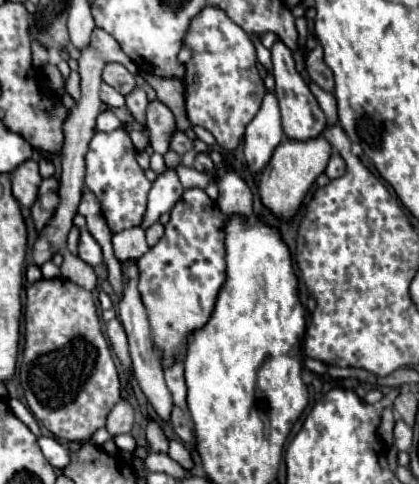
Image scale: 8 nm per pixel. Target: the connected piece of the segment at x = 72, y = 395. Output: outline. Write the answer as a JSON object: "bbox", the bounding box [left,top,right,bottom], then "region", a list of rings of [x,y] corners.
{"bbox":[17,279,121,441],"region":[[[41,279],[29,285],[25,293],[25,343],[23,355],[17,363],[17,373],[27,405],[35,419],[41,421],[57,439],[77,441],[91,437],[99,427],[105,427],[107,415],[121,401],[117,367],[113,363],[109,343],[101,331],[101,321],[91,291],[85,291],[67,279]]]}

